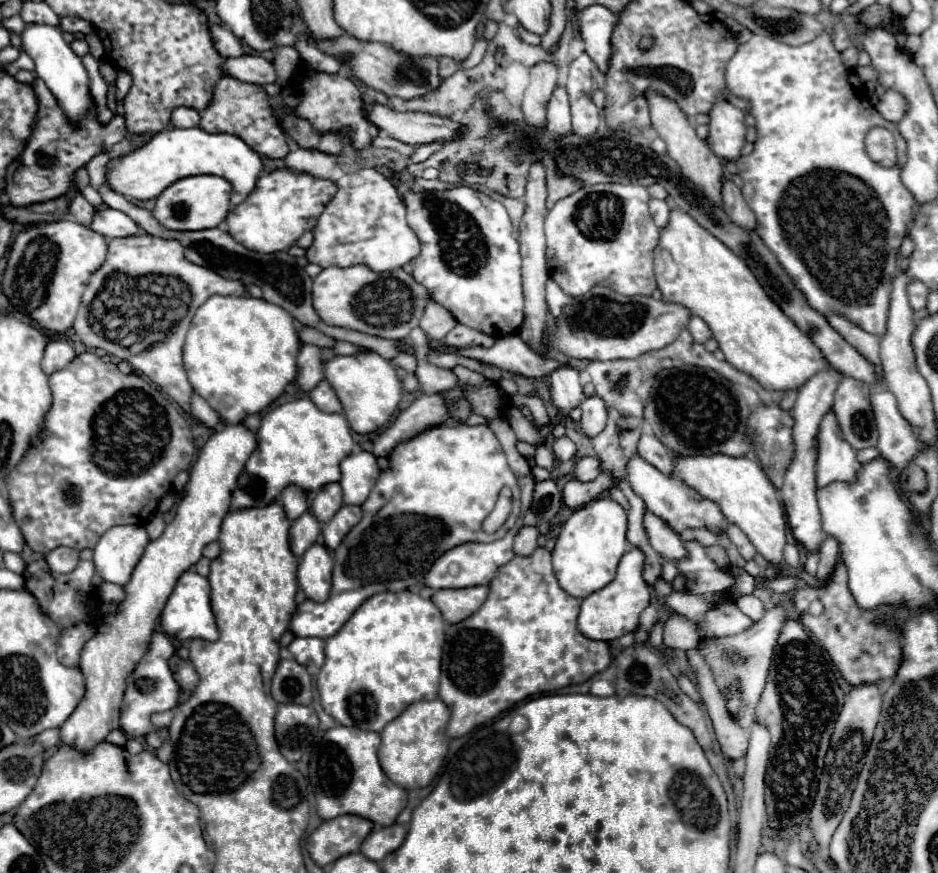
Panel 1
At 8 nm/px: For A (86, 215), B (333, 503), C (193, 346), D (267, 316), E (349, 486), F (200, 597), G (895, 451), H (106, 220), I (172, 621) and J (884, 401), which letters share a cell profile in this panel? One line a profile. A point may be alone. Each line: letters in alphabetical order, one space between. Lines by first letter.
A
B
C D
E
F I
G J
H

